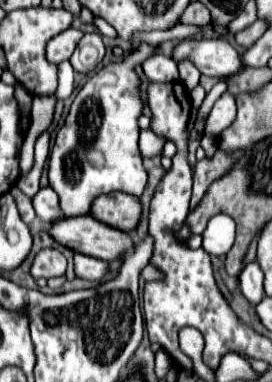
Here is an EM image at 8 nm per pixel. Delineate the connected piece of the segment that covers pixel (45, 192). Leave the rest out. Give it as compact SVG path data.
M44 187L36 193L36 197L32 199L36 215L40 217L40 221L44 221L46 225L52 225L58 219L64 219L64 213L60 213L60 197L56 197L56 191L52 191L50 187Z

